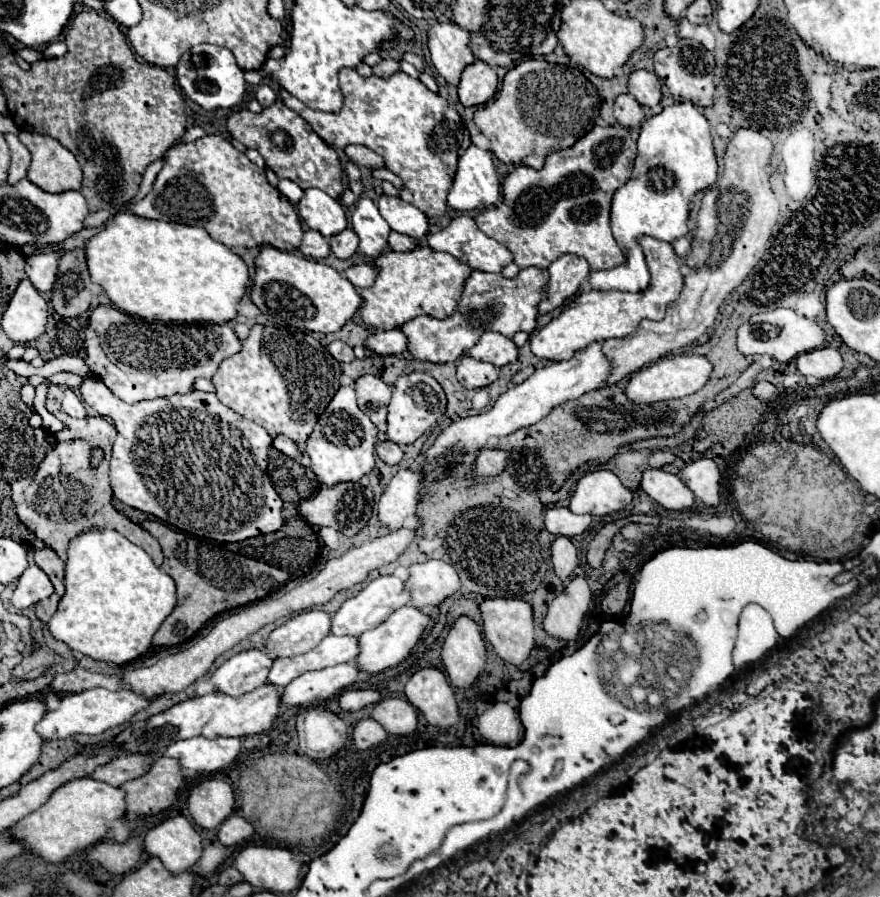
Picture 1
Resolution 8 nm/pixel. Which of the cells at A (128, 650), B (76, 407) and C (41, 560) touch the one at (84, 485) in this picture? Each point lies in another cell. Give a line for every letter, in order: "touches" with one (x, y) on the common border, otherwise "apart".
A: touches (117, 532)
B: touches (66, 412)
C: touches (55, 552)

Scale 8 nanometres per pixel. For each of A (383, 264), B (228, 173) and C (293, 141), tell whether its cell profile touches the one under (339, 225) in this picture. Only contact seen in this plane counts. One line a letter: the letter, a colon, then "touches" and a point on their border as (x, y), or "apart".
A: apart
B: touches (299, 216)
C: touches (323, 192)

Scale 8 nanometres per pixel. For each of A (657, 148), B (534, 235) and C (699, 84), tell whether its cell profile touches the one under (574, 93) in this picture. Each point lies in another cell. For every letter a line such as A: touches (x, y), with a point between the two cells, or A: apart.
A: apart
B: touches (553, 152)
C: apart

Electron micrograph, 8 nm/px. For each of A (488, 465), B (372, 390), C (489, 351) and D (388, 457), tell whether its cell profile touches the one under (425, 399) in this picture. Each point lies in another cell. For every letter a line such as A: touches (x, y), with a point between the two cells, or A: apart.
A: apart
B: touches (388, 404)
C: apart
D: touches (395, 443)

